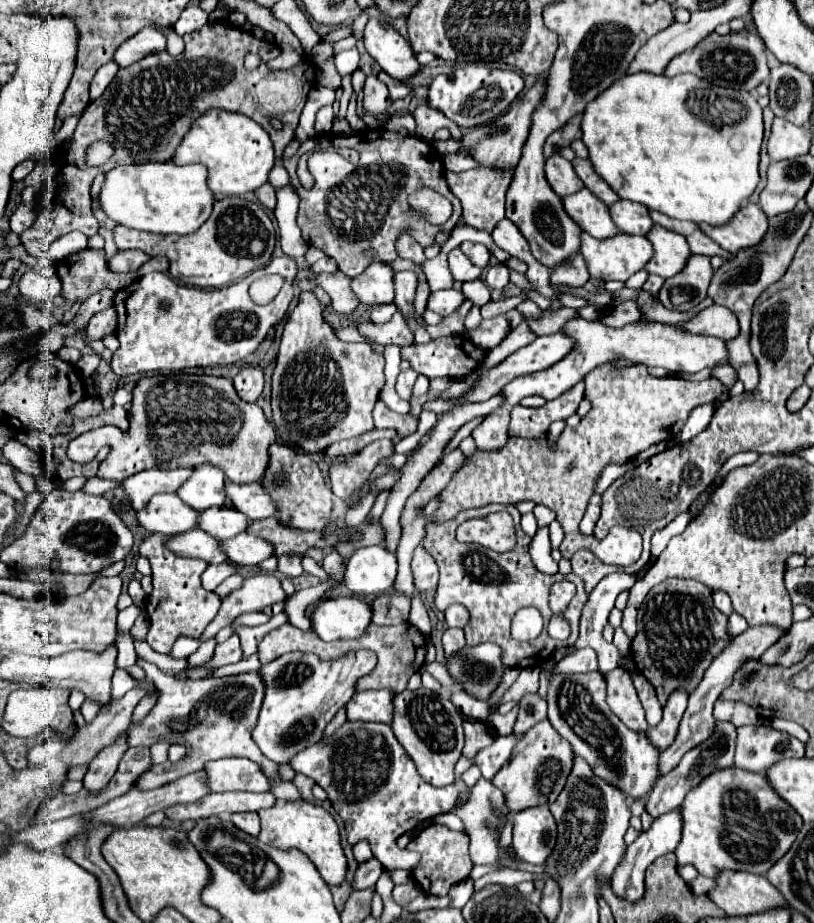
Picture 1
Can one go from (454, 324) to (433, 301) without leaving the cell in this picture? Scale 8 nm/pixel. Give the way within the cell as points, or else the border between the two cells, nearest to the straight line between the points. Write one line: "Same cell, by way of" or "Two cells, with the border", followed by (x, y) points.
Two cells, with the border (443, 317), (448, 317), (450, 316), (450, 314), (454, 313), (458, 308), (460, 308), (460, 306), (462, 306), (466, 298)

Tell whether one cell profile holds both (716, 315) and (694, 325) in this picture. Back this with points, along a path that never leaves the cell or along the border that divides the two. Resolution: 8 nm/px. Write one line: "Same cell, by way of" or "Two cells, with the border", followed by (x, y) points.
Same cell, by way of (706, 322)

